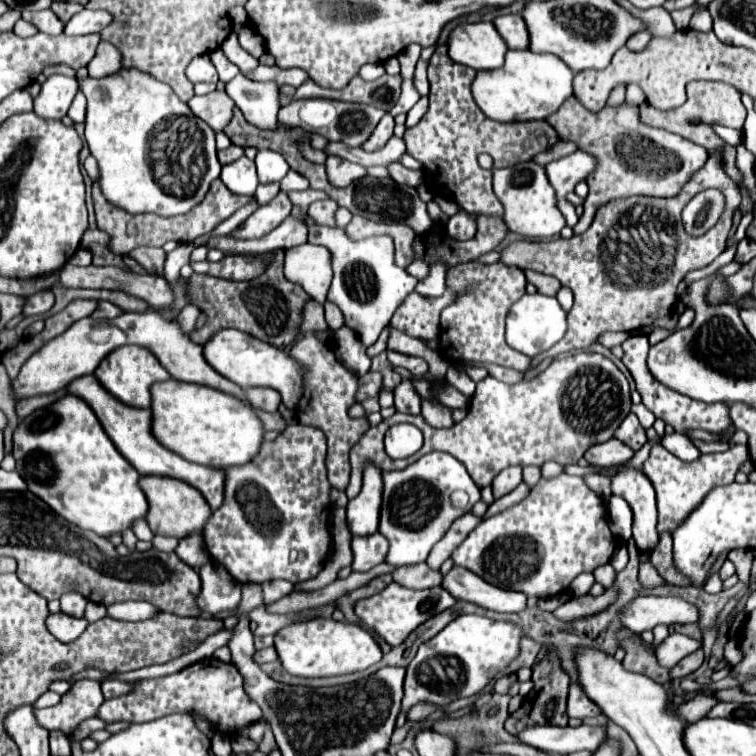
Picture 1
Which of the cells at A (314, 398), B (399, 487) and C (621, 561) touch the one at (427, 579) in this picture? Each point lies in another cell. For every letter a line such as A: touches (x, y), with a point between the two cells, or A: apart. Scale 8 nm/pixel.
A: apart
B: touches (411, 564)
C: apart

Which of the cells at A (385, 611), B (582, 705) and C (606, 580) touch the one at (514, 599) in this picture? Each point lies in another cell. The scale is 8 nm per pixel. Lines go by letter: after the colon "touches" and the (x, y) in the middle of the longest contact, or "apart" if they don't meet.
A: touches (449, 592)
B: apart
C: apart

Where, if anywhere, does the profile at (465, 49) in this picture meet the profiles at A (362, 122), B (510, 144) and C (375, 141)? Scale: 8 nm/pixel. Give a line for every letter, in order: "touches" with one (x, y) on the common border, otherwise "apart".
A: apart
B: touches (456, 61)
C: apart

